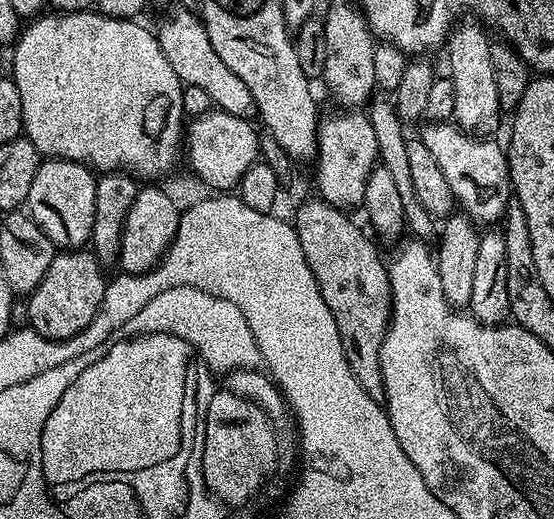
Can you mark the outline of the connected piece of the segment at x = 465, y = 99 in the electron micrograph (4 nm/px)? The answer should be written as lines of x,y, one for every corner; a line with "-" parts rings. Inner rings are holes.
462,20
451,29
448,35
448,47
450,46
448,77
452,80
454,93
452,121
466,134
475,136
493,135
495,133
493,130
498,126
498,117
503,117
504,114
496,93
496,80
492,72
492,56
490,55
492,38
485,32
487,33
477,21

